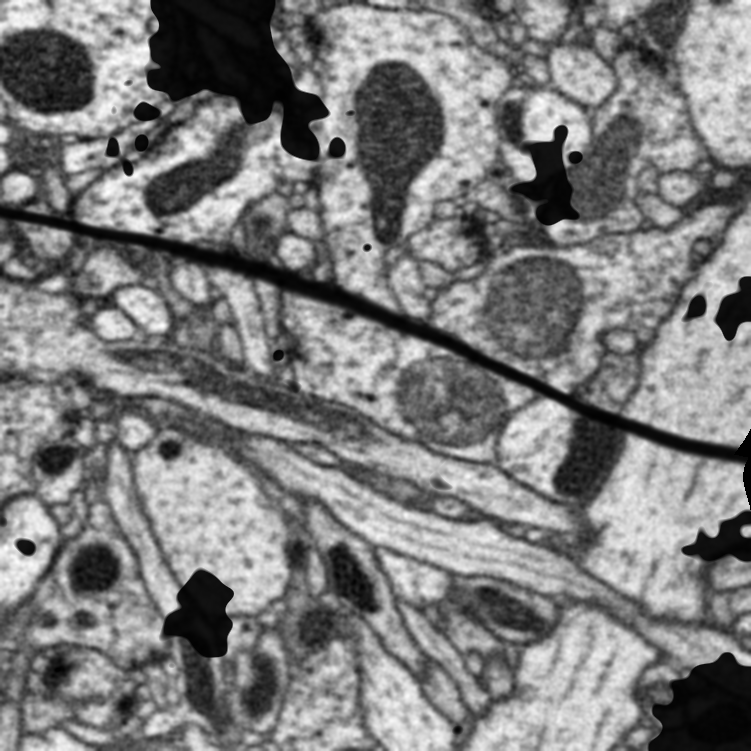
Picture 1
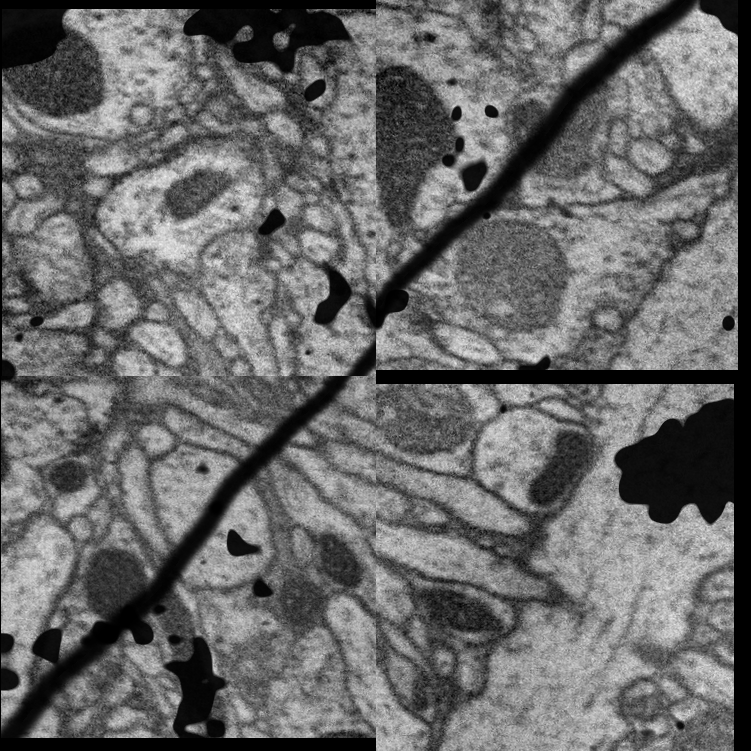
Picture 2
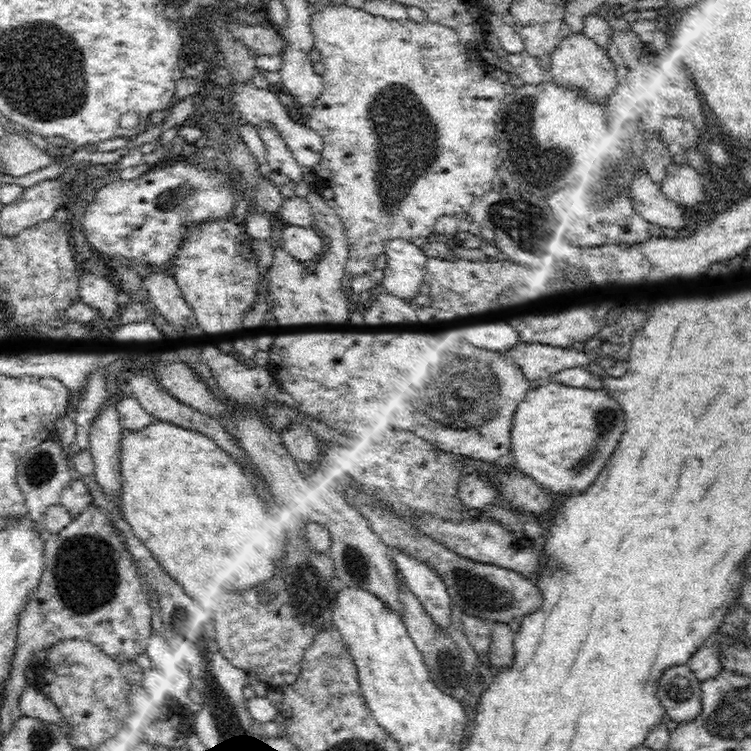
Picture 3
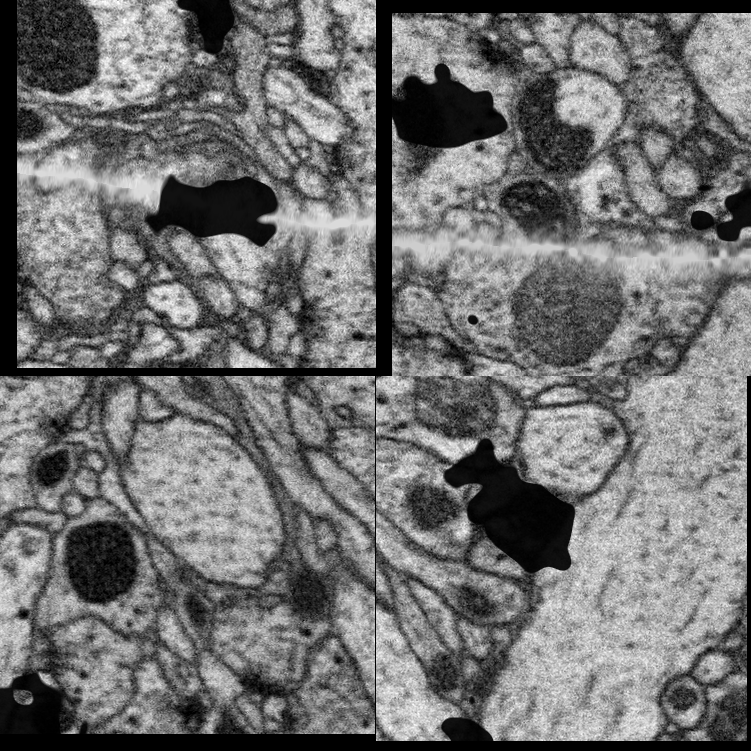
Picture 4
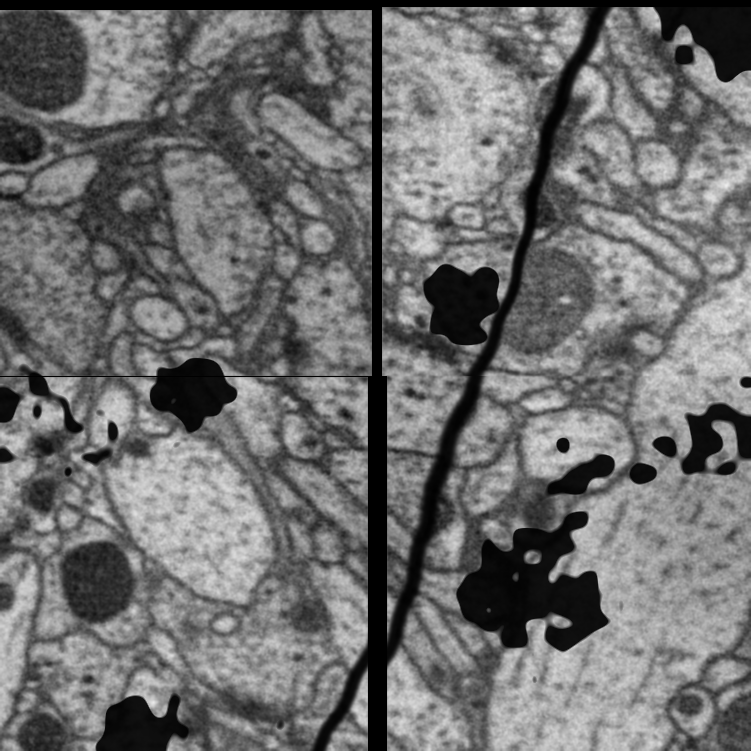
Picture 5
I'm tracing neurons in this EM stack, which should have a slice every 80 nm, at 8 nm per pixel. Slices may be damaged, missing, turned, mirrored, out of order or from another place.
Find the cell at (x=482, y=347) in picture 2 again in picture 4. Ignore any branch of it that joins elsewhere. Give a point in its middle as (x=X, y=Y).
(x=506, y=375)

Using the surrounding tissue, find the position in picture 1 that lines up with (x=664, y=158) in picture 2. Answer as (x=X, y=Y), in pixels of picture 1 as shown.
(x=690, y=184)

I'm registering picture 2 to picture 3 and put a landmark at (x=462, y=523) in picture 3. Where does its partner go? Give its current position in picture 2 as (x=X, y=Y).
(x=429, y=540)

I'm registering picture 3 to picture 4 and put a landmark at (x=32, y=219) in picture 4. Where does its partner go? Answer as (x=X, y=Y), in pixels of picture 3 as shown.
(x=5, y=252)

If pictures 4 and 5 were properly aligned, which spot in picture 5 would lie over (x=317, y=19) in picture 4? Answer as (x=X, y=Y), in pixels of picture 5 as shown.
(x=309, y=39)

